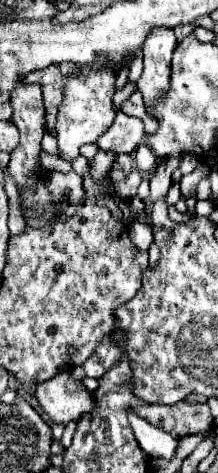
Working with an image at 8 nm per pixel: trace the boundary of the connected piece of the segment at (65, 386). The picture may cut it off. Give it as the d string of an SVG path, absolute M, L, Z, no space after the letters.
M56 374L56 378L36 384L38 404L54 424L78 422L84 414L92 412L94 396L86 386L72 378L72 374Z

